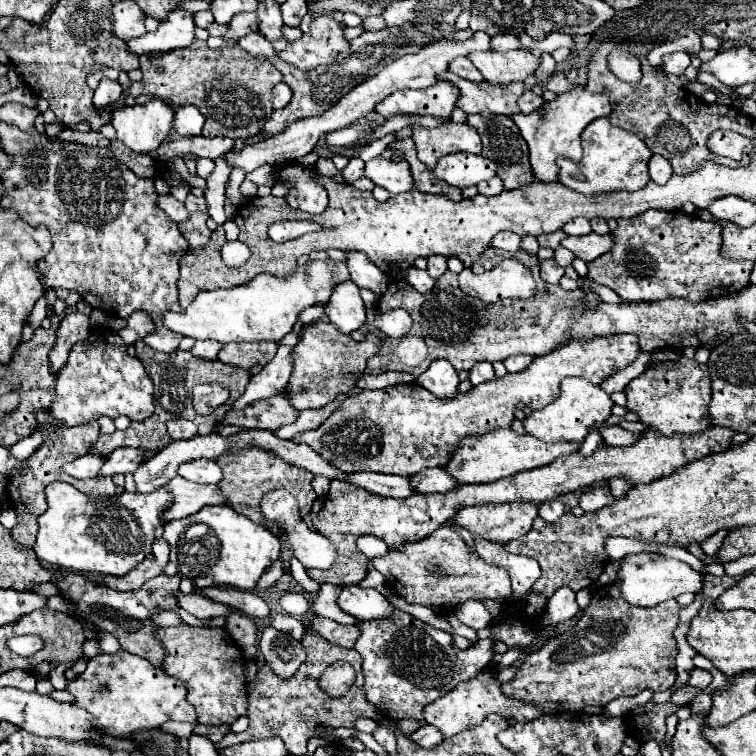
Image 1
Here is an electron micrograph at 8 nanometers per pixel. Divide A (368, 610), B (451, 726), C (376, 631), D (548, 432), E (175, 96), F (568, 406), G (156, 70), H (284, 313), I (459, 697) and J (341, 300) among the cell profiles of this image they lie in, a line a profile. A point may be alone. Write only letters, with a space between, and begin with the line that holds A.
A
B I
C
D F
E G
H
J

